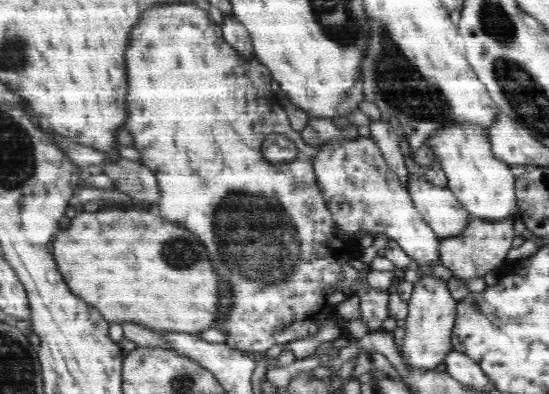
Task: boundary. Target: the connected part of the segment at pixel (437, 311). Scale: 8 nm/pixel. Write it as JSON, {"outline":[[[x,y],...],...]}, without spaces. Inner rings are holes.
{"outline":[[[420,269],[420,279],[414,284],[412,295],[407,300],[408,314],[405,319],[405,338],[399,346],[403,363],[410,370],[433,370],[447,354],[453,352],[451,336],[456,320],[457,301],[453,298],[447,281],[431,275],[428,269]]]}

